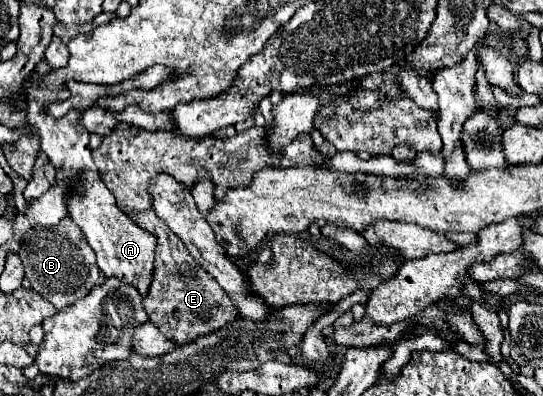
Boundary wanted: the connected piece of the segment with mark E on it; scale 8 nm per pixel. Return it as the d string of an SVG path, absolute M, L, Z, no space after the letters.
M151 209L133 211L127 215L133 219L133 223L137 227L155 235L157 243L159 243L157 253L155 253L157 269L153 273L151 289L149 289L147 297L143 299L143 307L149 315L149 321L153 325L157 325L157 329L165 337L169 337L169 341L173 341L177 347L181 347L189 341L195 341L201 335L221 329L225 323L239 317L237 307L233 305L233 301L225 293L225 289L221 289L221 285L217 285L217 281L213 281L213 277L209 277L209 273L205 273L205 269L201 269L201 265L197 265L197 261L193 261L187 247L181 243L181 239Z

